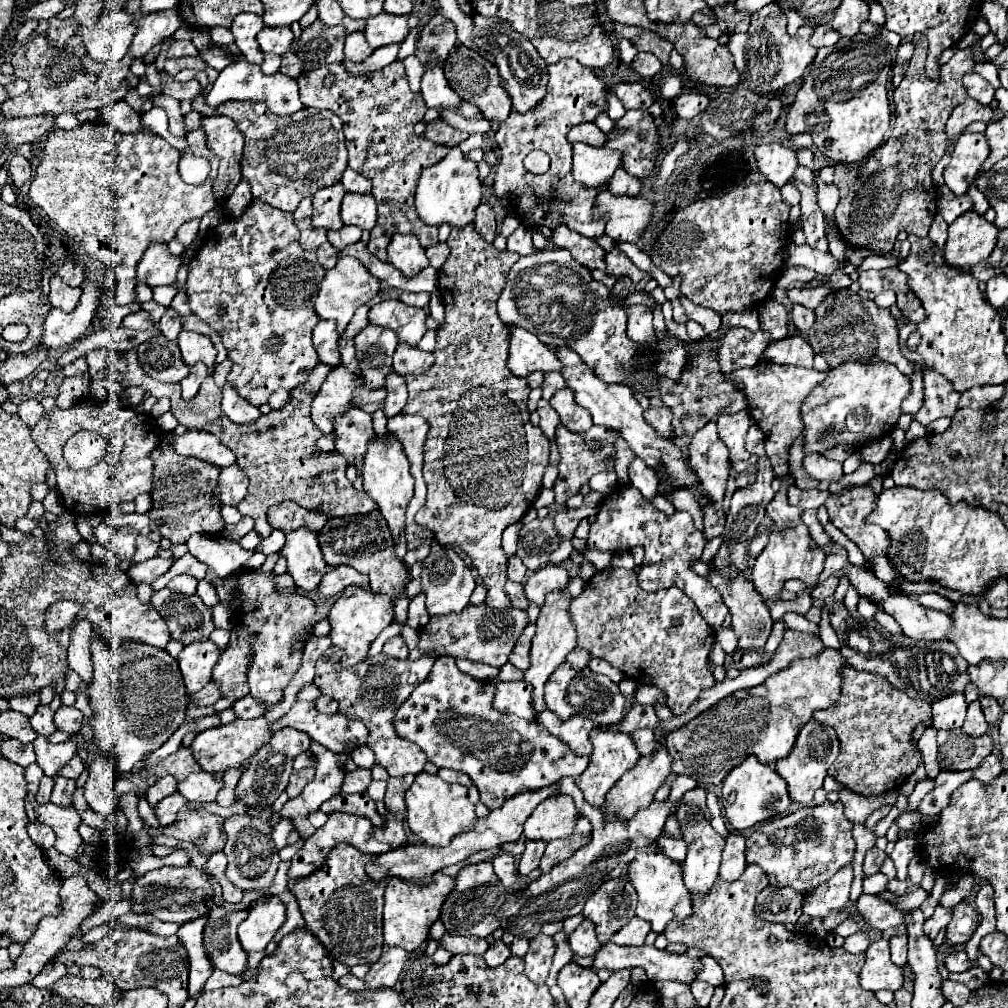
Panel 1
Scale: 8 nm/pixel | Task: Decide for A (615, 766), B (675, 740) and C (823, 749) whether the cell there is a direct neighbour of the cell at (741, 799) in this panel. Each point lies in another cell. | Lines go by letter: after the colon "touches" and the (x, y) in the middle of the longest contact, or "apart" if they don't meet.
A: apart
B: touches (742, 761)
C: touches (784, 780)

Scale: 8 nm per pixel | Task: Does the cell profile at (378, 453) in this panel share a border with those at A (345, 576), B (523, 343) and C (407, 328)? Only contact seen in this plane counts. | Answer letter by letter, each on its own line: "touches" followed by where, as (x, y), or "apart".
A: apart
B: apart
C: apart

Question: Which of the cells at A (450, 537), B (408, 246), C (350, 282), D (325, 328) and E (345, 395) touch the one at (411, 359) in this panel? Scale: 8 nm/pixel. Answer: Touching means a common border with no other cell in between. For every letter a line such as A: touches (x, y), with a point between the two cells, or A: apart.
A: touches (426, 371)
B: apart
C: apart
D: apart
E: apart

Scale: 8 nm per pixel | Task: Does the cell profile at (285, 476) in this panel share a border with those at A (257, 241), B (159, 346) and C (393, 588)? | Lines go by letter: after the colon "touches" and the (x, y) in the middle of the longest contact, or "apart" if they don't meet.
A: touches (306, 377)
B: touches (148, 374)
C: touches (352, 514)

